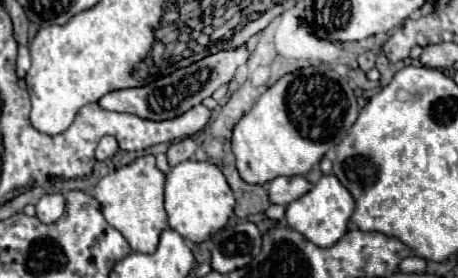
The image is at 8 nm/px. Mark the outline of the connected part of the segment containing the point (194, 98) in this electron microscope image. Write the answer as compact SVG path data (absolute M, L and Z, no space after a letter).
M245 45L237 47L237 49L225 49L225 51L217 51L213 55L207 55L195 63L191 63L189 67L177 69L149 85L143 87L131 87L131 89L121 89L121 91L111 91L107 95L103 95L97 103L101 109L105 111L117 111L117 113L133 113L137 117L143 119L153 119L153 121L163 121L163 119L173 119L177 115L183 115L185 111L189 111L191 107L199 105L205 97L211 97L211 93L215 89L219 89L221 85L229 83L235 75L235 69L241 63L247 63L249 59L249 51Z

